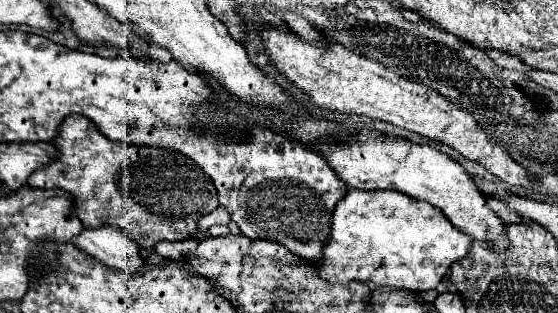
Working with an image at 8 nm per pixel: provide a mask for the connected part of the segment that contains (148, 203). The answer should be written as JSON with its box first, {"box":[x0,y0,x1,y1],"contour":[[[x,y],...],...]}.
{"box":[28,117,220,249],"contour":[[[66,117],[54,145],[60,149],[60,161],[32,173],[28,185],[70,191],[76,201],[74,211],[88,229],[118,227],[142,249],[152,249],[160,241],[194,237],[200,217],[220,205],[212,179],[186,155],[110,141],[88,117]]]}

